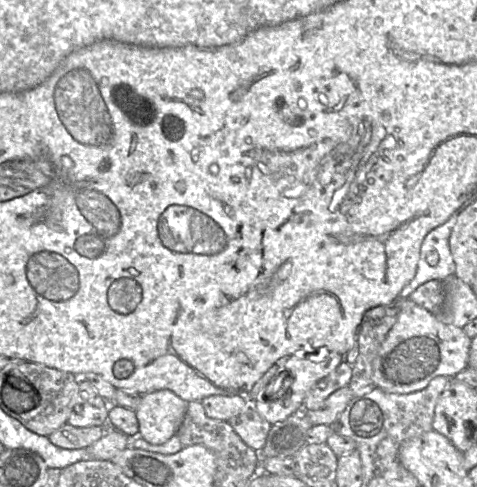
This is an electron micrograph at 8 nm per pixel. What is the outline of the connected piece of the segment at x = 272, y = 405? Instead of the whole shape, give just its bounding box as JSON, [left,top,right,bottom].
[254,351,344,424]

